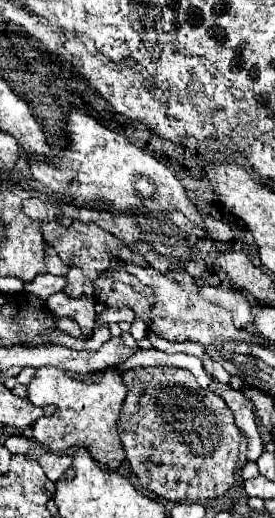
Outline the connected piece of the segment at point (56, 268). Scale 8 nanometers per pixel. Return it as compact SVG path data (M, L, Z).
M47 255L45 265L47 265L47 271L53 273L53 275L65 275L69 271L69 267L57 255Z

